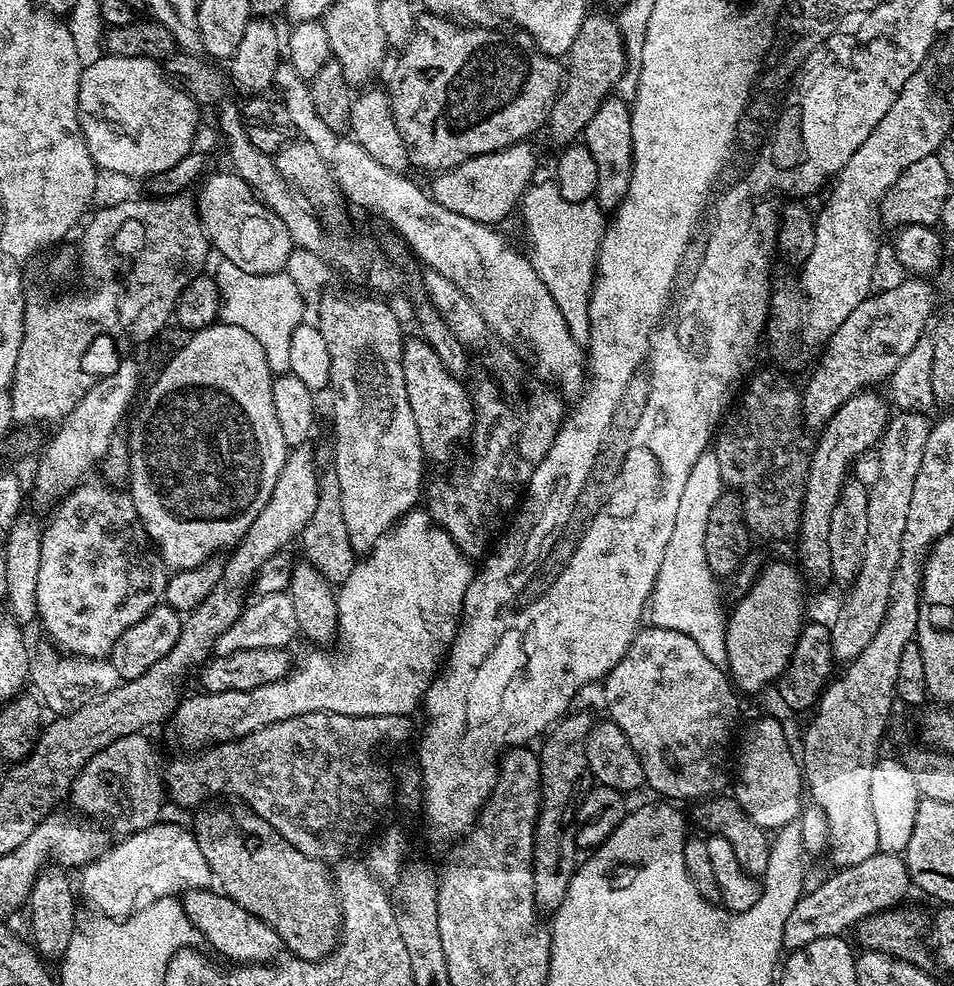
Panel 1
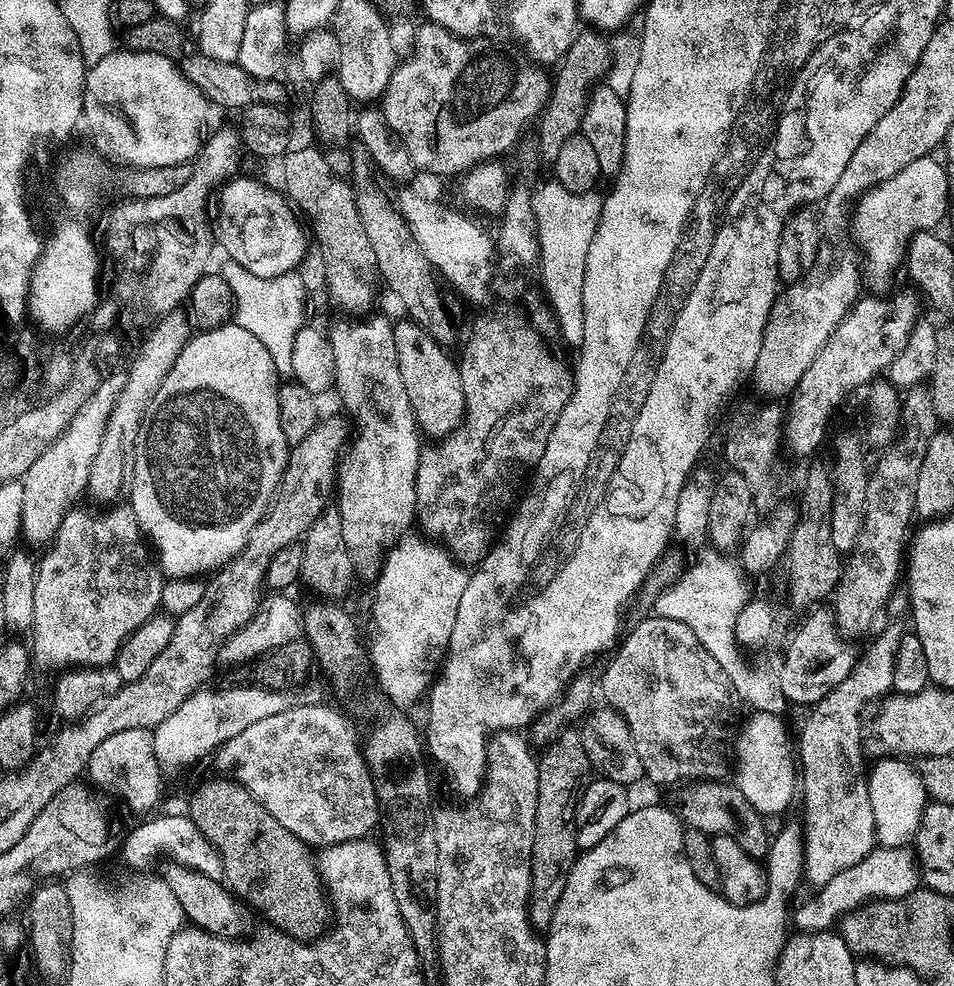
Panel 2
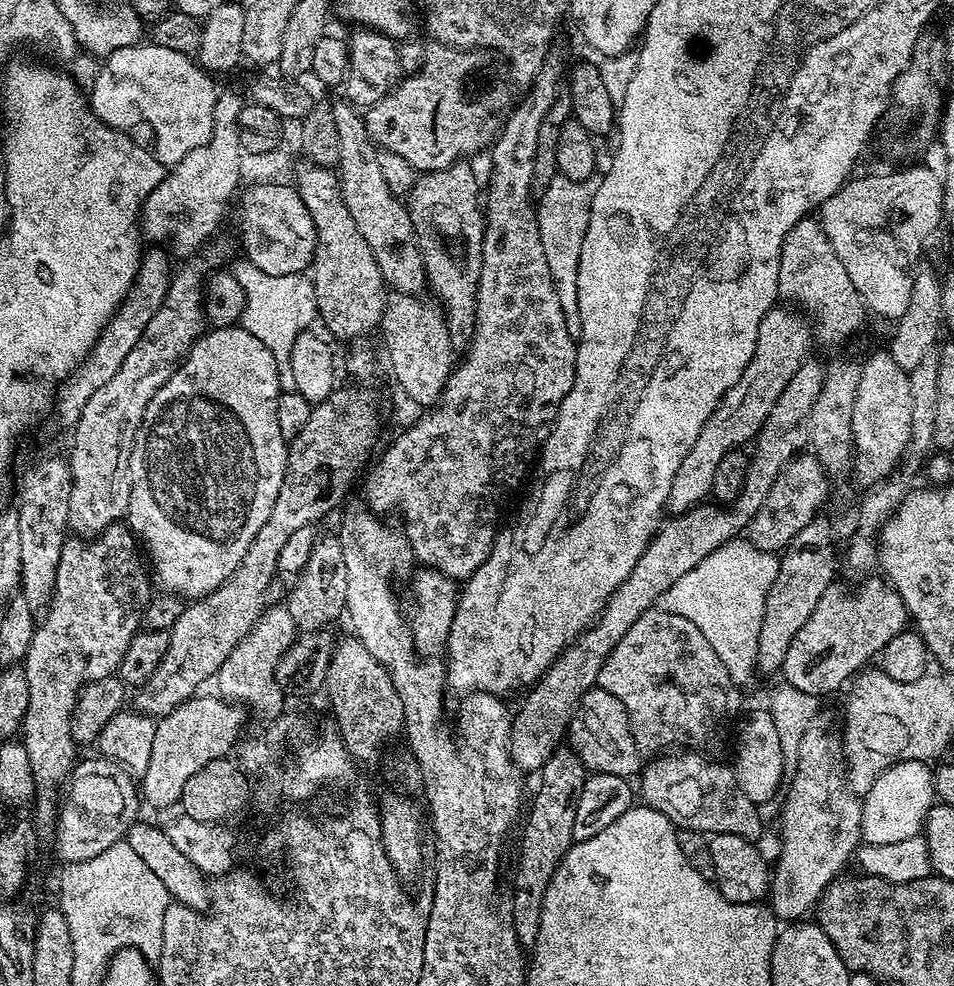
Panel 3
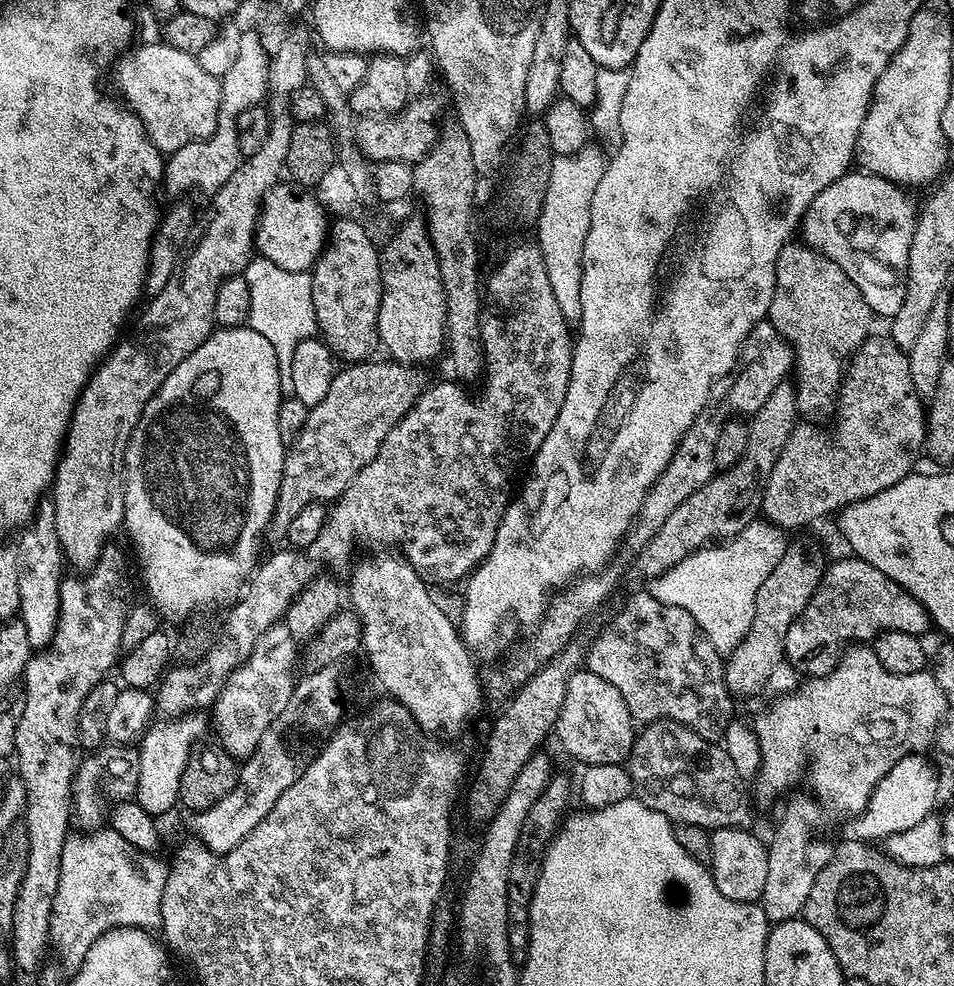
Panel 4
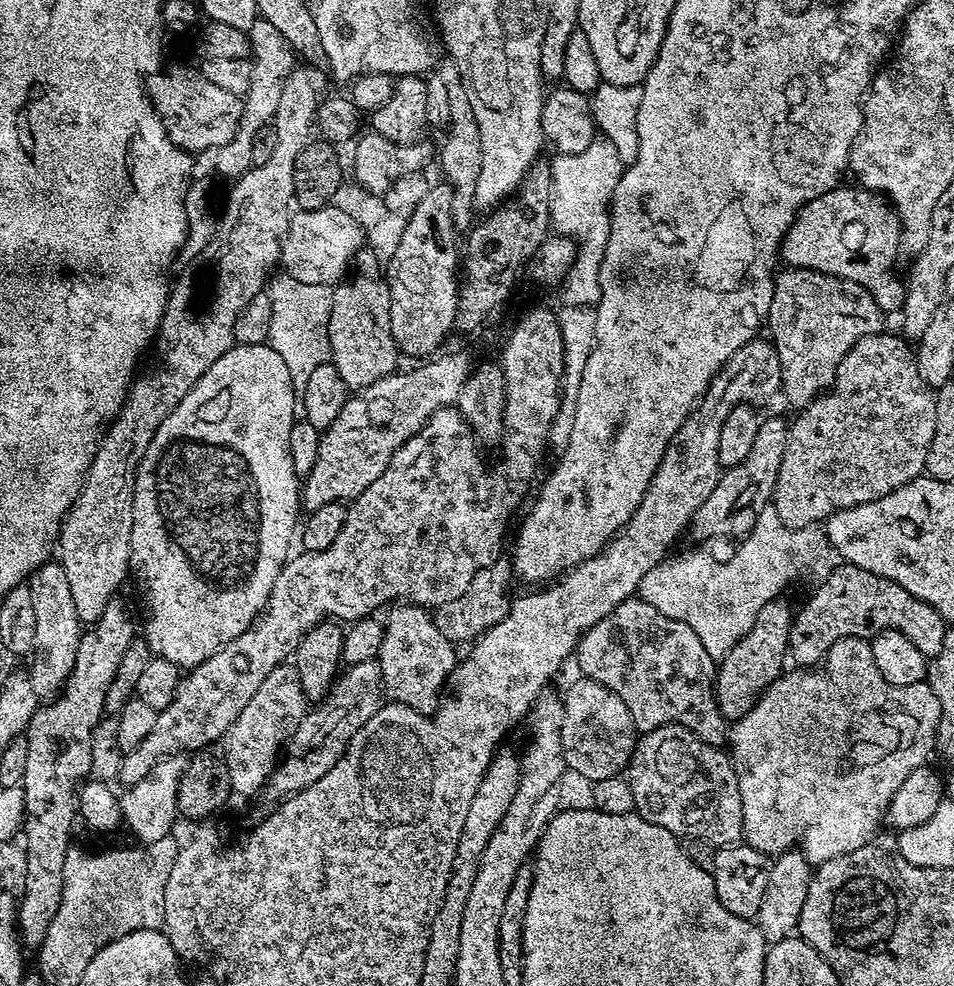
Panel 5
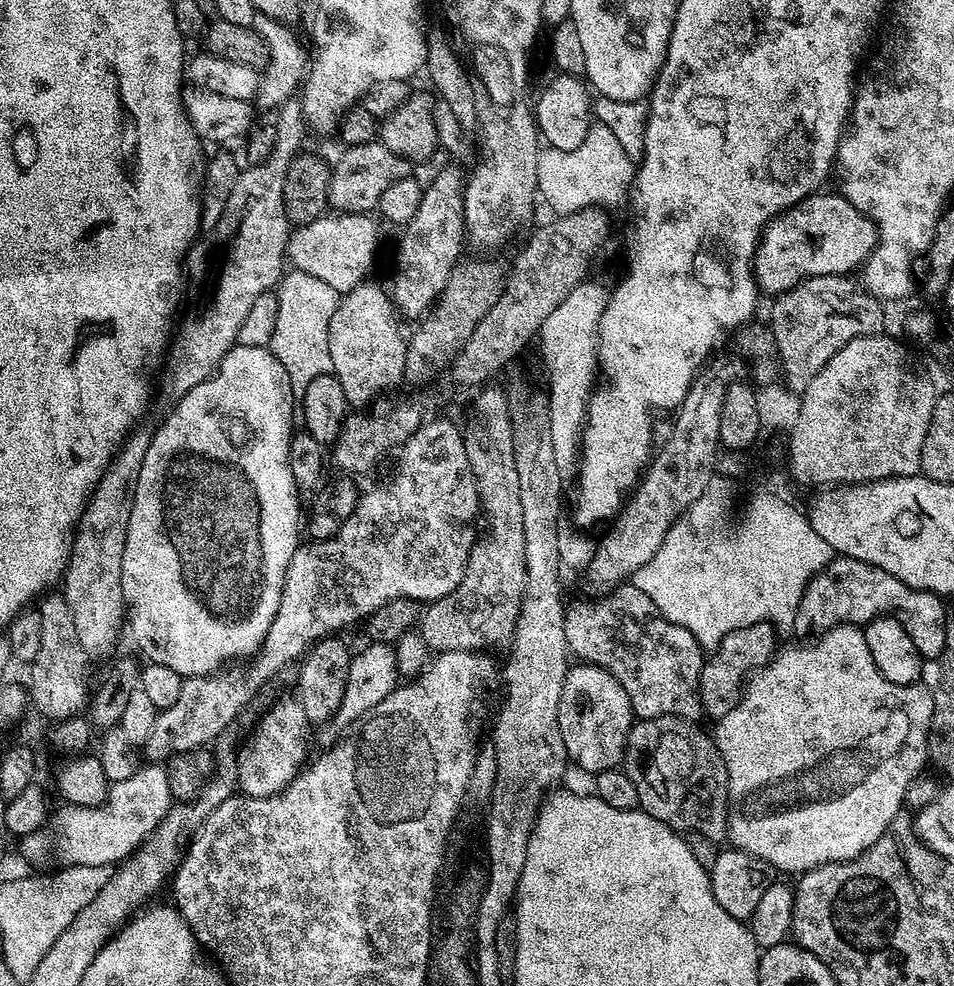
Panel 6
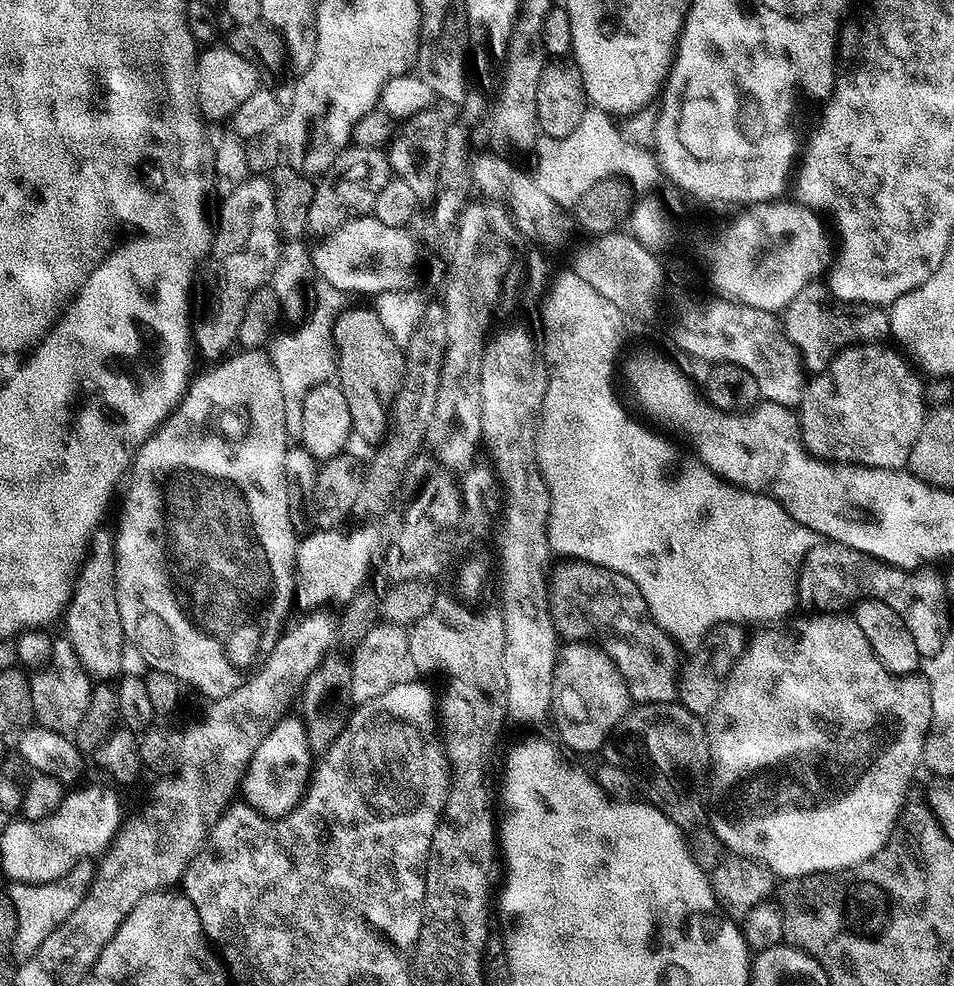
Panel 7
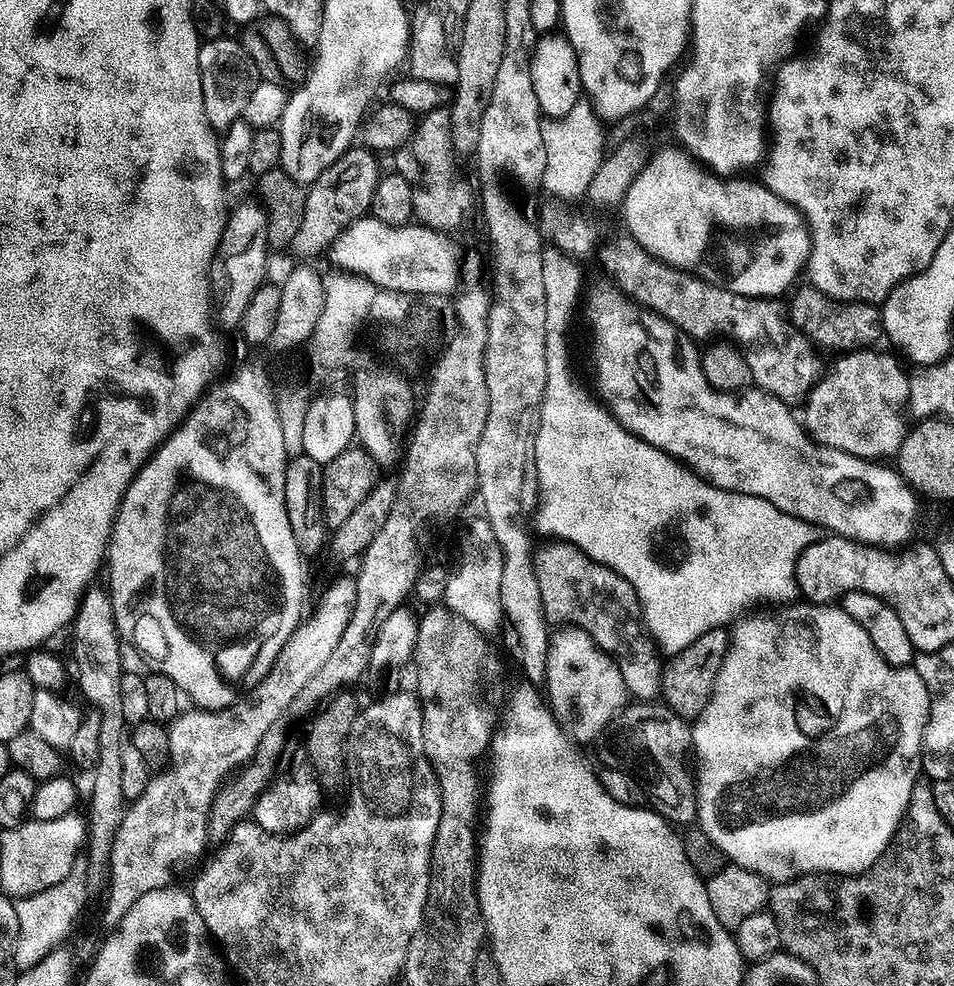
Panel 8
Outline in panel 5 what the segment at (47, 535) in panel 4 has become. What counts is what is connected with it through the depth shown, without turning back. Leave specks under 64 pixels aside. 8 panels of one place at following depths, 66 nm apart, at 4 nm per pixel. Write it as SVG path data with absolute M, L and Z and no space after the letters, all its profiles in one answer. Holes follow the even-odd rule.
M48 560L41 563L39 568L27 577L26 585L34 608L32 646L34 655L31 657L33 660L30 679L33 692L39 697L46 698L50 692L63 689L65 681L71 677L75 665L76 647L82 635L82 624L74 606L74 594L70 594L66 573L59 561Z

